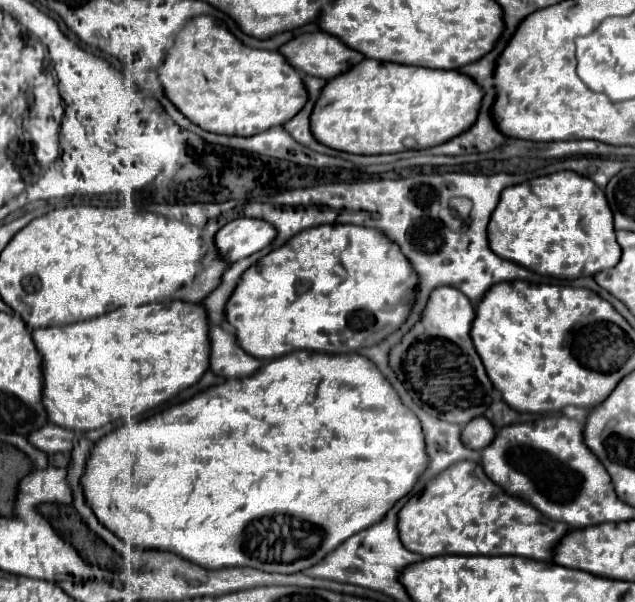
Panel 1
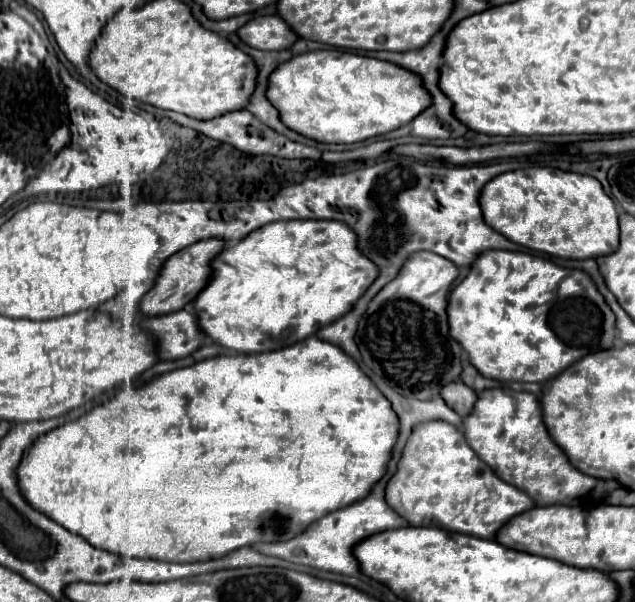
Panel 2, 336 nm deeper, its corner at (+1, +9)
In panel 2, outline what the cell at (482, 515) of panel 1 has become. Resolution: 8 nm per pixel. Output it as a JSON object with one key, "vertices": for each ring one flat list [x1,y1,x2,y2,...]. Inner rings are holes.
{"vertices":[[425,421,413,427,397,471,387,483,385,501,411,525,439,527,481,539,495,539,505,521,535,507,527,493,499,479,467,445,463,433,447,421]]}

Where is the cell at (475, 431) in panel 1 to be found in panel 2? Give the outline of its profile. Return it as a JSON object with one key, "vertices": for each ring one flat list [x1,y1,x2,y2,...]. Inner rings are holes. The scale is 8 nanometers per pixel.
{"vertices":[[453,381,449,385,443,385,441,387,441,397,461,417,465,417,465,413,469,413,469,409,473,407,473,401,477,399,475,391,469,389,463,381]]}

